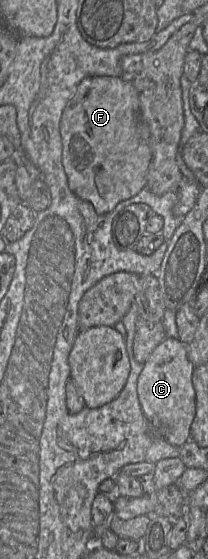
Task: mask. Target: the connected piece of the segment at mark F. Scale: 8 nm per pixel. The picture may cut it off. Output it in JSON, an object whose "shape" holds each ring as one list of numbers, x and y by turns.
{"shape":[[86,77,66,104,60,121,62,163,70,190,80,199,90,202,98,215,111,212,118,203,136,196,147,185,152,159,149,129,141,118,136,88,121,77]]}

